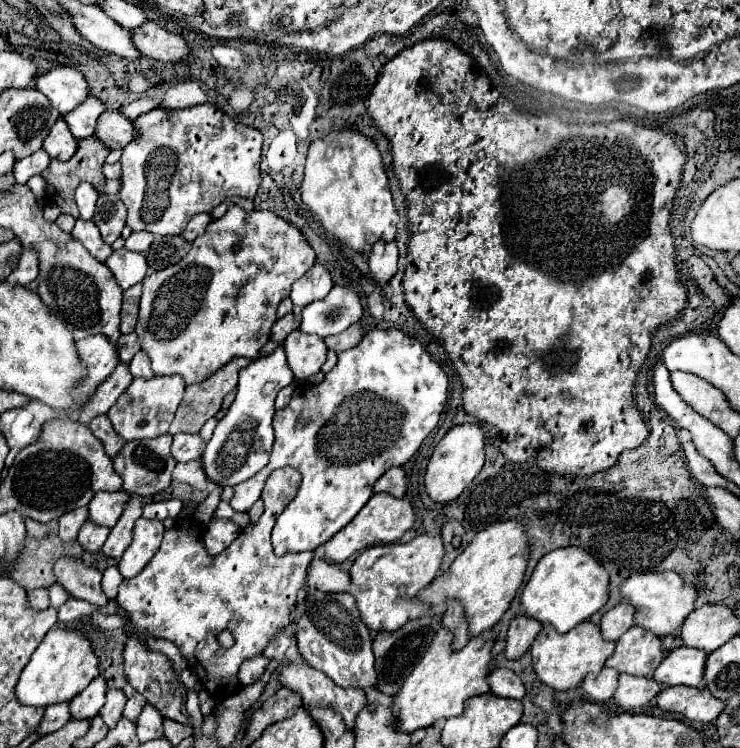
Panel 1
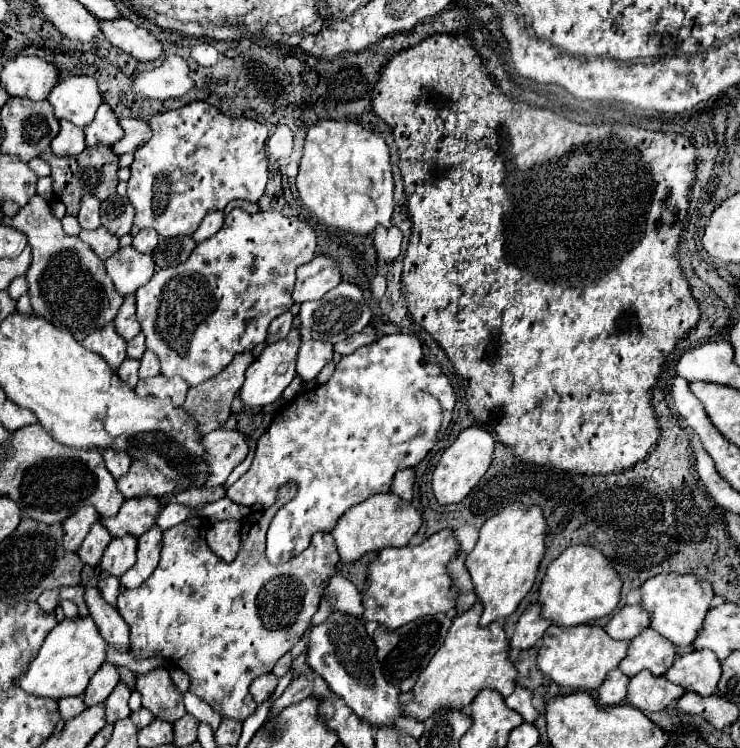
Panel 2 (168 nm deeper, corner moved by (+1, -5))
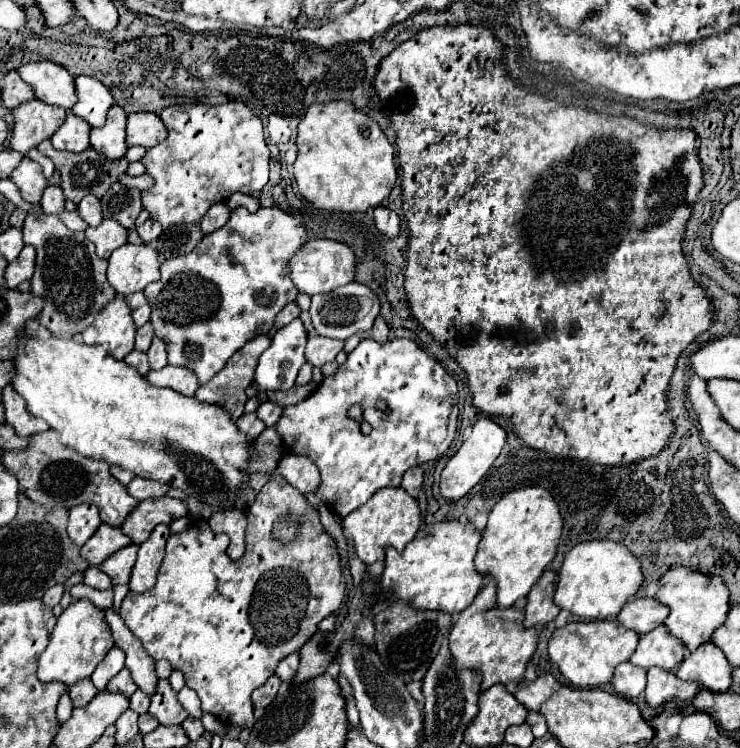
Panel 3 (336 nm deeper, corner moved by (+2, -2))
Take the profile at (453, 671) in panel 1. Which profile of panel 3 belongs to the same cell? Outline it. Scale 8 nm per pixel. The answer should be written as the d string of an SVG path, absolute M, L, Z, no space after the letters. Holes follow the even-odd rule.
M488 580L476 594L474 602L458 614L458 620L450 632L452 666L458 670L478 670L482 676L480 690L488 690L494 684L520 684L524 680L524 668L536 648L538 632L522 626L524 612L516 608L496 608L496 584Z

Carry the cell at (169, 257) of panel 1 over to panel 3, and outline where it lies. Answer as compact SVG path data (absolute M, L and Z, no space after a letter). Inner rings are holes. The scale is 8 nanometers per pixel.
M178 224L166 228L156 240L156 250L160 254L160 260L168 260L192 252L202 240L202 236L204 234L198 224Z

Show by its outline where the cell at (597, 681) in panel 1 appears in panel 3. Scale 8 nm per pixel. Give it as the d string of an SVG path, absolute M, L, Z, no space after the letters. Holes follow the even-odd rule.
M630 662L618 664L612 676L612 688L626 700L634 700L644 692L646 686L646 670L636 668Z

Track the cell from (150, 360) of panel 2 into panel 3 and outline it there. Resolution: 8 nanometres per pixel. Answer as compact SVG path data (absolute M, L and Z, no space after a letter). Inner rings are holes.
M154 338L148 354L148 362L152 370L162 370L162 366L166 366L166 346L160 338Z

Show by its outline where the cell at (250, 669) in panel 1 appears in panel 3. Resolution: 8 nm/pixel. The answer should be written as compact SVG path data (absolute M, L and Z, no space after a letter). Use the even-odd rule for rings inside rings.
M270 676L262 688L256 688L252 692L254 708L266 708L276 698L276 692L278 692L280 684L282 684L282 680L278 676Z

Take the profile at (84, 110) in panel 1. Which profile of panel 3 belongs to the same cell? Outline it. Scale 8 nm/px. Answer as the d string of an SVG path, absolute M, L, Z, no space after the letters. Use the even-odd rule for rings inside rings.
M112 106L108 110L106 124L90 130L90 144L106 158L122 158L128 150L124 142L124 136L126 136L124 128L126 128L124 110L120 106Z

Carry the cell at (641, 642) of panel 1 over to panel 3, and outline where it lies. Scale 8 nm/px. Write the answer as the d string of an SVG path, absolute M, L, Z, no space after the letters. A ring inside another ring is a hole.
M658 626L648 634L640 636L636 652L630 656L630 662L640 668L658 666L674 672L684 660L684 644L674 638L666 626Z

